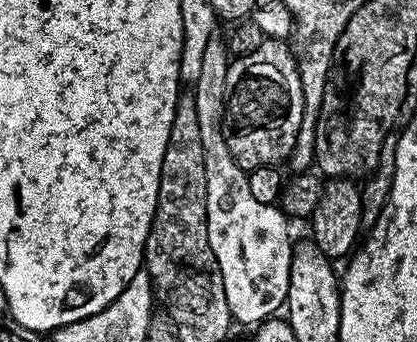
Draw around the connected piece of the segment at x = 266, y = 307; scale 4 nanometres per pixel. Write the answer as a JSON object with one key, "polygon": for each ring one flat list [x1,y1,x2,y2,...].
{"polygon":[[224,38,207,41,203,66,191,92,205,150,207,241,215,261,219,261,219,273,223,273,223,293,227,293,230,316,236,322,238,319,241,323,260,325,286,306,294,240,289,239,290,220,285,212,280,206,251,197,245,187,246,171,231,161,223,130,230,62,231,55]]}

